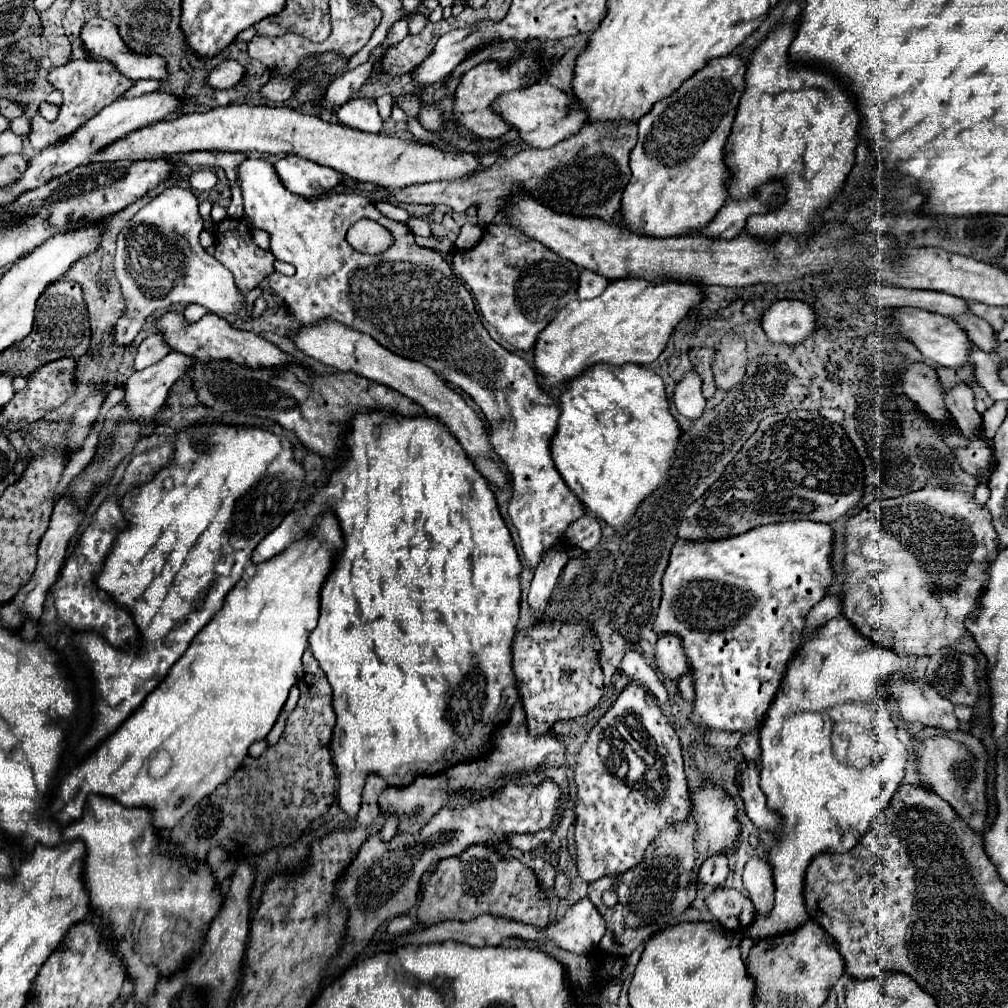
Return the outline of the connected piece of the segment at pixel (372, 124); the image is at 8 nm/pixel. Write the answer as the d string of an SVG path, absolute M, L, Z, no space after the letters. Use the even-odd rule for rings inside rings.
M353 98L347 104L343 104L337 112L337 122L361 132L371 132L379 134L381 132L381 116L377 112L375 100L365 100L365 98Z

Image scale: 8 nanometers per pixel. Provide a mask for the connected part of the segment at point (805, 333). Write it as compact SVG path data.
M779 300L767 308L761 328L777 346L795 348L817 332L815 308L803 300Z

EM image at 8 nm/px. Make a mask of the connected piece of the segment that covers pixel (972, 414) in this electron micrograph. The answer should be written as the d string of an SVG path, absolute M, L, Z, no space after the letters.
M955 386L953 390L949 390L947 406L951 408L951 414L955 416L957 426L965 438L973 438L979 434L983 426L983 416L975 410L975 398L969 386Z

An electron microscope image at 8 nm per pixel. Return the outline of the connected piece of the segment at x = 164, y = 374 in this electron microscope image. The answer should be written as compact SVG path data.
M169 352L163 360L145 370L133 372L125 382L125 396L121 404L125 404L127 414L133 420L147 420L159 412L165 404L167 390L177 382L189 368L193 366L193 358L183 356L179 352Z

